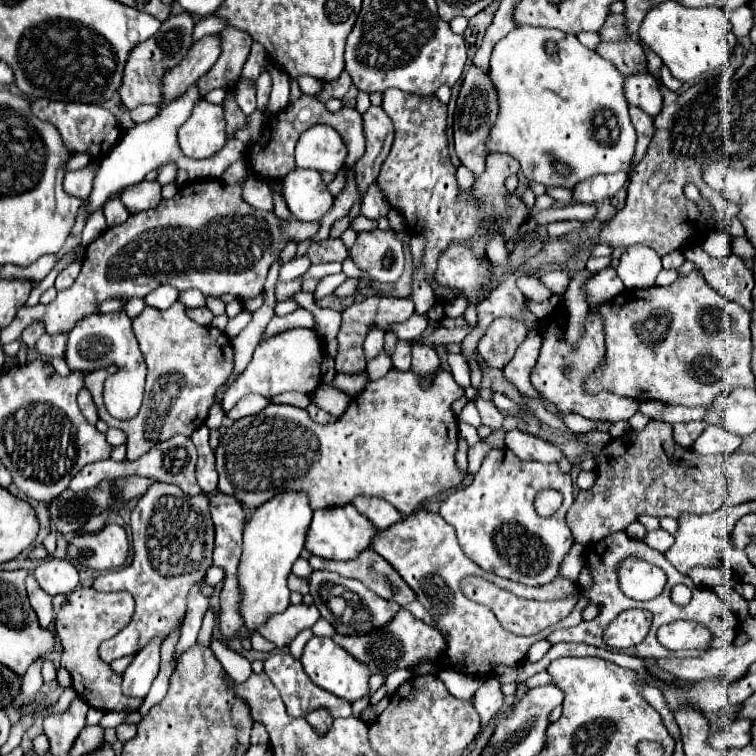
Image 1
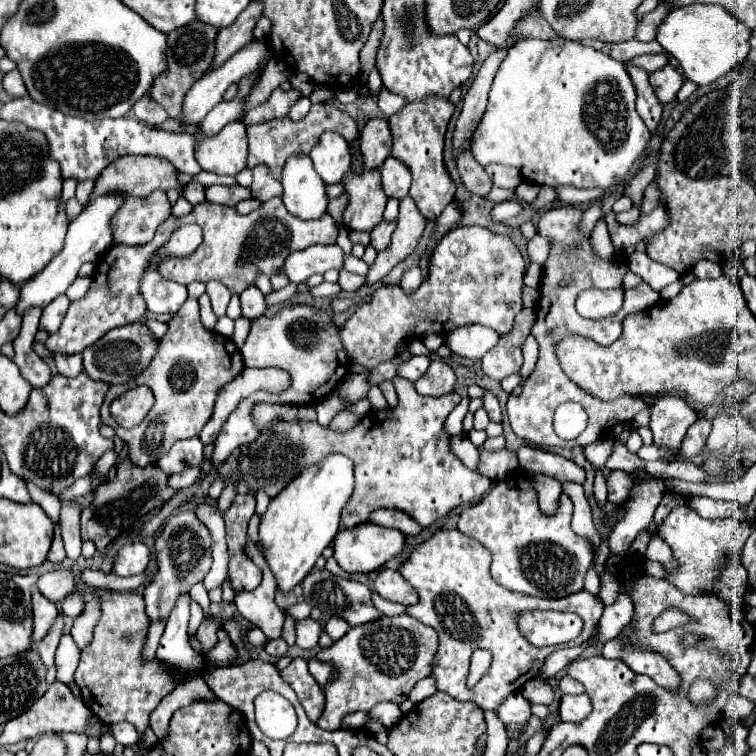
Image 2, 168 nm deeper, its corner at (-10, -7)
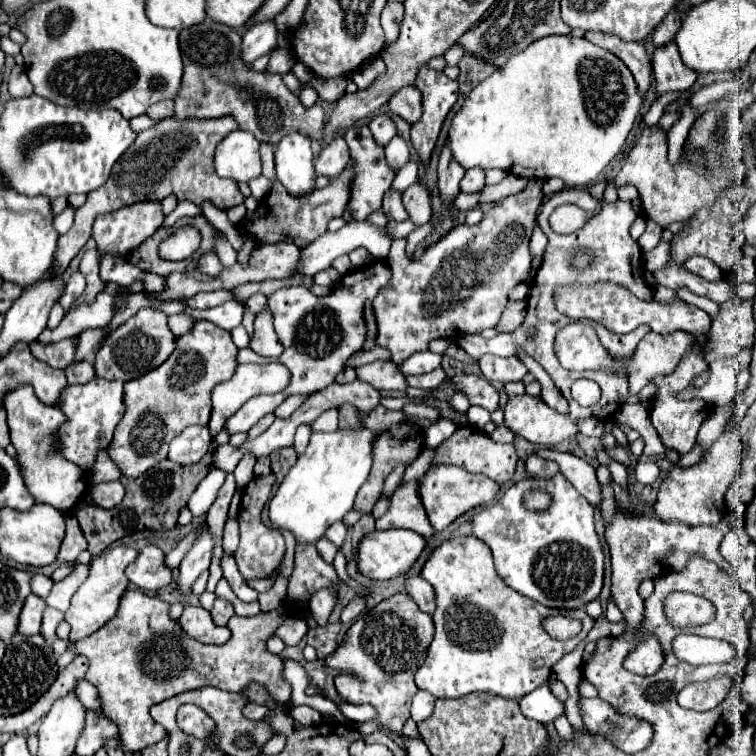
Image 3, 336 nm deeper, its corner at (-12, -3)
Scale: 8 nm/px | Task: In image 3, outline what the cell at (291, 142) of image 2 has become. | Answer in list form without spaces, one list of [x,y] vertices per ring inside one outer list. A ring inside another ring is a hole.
[[[204,20],[198,26],[186,28],[180,32],[180,50],[182,50],[182,60],[184,60],[184,80],[182,88],[174,100],[176,118],[220,118],[220,116],[234,116],[238,126],[246,132],[252,132],[256,140],[260,142],[270,142],[276,144],[284,134],[288,132],[302,132],[312,140],[322,138],[322,124],[324,124],[324,110],[314,104],[310,108],[302,108],[302,102],[296,92],[290,92],[286,84],[282,82],[280,74],[270,74],[270,72],[254,72],[250,64],[244,64],[240,60],[240,44],[242,44],[242,34],[238,30],[232,30],[224,24],[218,24],[214,20]]]

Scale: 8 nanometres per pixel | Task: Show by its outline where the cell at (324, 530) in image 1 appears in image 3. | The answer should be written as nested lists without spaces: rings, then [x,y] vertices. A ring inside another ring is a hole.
[[[374,530],[372,534],[364,536],[358,546],[358,568],[364,576],[372,580],[392,580],[396,576],[406,574],[412,568],[412,564],[422,554],[424,546],[426,540],[412,530],[384,530],[384,532]]]

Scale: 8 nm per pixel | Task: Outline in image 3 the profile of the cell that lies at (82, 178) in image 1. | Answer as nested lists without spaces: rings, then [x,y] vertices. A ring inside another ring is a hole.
[[[68,206],[62,214],[58,214],[58,216],[54,218],[54,224],[52,224],[52,226],[56,228],[58,234],[66,234],[66,232],[70,230],[72,222],[74,222],[74,208]]]

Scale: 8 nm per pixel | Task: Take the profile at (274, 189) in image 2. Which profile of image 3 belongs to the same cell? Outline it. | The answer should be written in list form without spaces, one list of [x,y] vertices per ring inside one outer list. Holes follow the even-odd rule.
[[[260,144],[260,156],[262,156],[262,174],[274,180],[274,148],[272,144]]]

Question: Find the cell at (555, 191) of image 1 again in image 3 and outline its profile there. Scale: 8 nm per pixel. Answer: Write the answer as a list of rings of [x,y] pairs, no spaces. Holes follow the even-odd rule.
[[[530,180],[528,186],[512,196],[506,196],[498,200],[476,226],[456,226],[452,228],[438,244],[430,246],[420,260],[408,260],[404,252],[404,238],[396,238],[392,242],[388,264],[392,270],[390,282],[380,288],[376,300],[374,300],[374,314],[378,322],[378,344],[392,354],[394,364],[402,364],[408,356],[414,352],[428,350],[430,340],[434,338],[460,338],[464,334],[478,334],[480,330],[494,328],[500,320],[506,304],[508,304],[508,292],[528,280],[530,272],[530,250],[528,242],[532,236],[532,230],[536,226],[538,208],[542,204],[542,182]]]

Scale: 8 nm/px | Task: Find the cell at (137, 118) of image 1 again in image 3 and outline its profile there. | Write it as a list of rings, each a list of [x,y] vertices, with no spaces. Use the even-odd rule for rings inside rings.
[[[164,100],[164,102],[158,102],[158,104],[152,104],[146,112],[152,120],[162,120],[162,118],[168,118],[174,114],[174,102],[172,100]]]

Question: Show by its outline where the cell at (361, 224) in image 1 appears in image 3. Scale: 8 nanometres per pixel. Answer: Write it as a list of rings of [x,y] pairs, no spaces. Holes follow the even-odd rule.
[[[352,126],[344,134],[344,140],[350,148],[352,160],[356,162],[356,178],[354,178],[354,184],[352,184],[352,196],[350,196],[348,208],[344,212],[344,220],[346,222],[366,220],[372,212],[376,212],[382,206],[382,196],[390,188],[396,172],[392,172],[388,168],[388,162],[384,160],[384,148],[380,144],[376,144],[376,140],[372,140],[368,126]]]

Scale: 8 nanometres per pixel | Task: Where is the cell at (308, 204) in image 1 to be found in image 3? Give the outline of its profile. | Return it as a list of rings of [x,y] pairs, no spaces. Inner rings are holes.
[[[290,132],[274,148],[276,178],[294,196],[306,196],[314,190],[314,152],[308,136]]]

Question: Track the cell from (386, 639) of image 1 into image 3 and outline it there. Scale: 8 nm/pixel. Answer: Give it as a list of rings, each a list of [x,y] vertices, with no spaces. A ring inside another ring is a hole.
[[[394,594],[356,618],[342,644],[326,658],[326,666],[336,670],[334,684],[340,698],[348,704],[370,704],[376,708],[376,718],[358,724],[362,736],[386,728],[392,734],[390,738],[406,750],[408,738],[402,734],[402,728],[410,718],[410,702],[418,692],[414,674],[424,664],[432,636],[432,618],[408,594]]]

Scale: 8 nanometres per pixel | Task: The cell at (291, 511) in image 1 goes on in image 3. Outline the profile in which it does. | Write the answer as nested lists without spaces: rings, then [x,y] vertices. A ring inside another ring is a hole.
[[[366,426],[352,428],[352,430],[336,430],[336,432],[316,432],[310,438],[310,444],[302,456],[298,456],[298,462],[292,466],[288,476],[282,480],[276,496],[270,500],[270,520],[276,528],[288,528],[296,540],[316,544],[328,526],[344,518],[346,512],[352,510],[356,492],[366,482],[370,468],[372,468],[372,444],[376,440],[376,434],[370,432]]]

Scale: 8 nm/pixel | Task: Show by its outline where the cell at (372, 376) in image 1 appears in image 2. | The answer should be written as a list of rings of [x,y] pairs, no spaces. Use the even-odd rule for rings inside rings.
[[[372,386],[370,392],[368,392],[368,400],[372,402],[372,410],[380,410],[380,408],[386,408],[386,400],[384,400],[384,394],[380,390],[380,386]]]

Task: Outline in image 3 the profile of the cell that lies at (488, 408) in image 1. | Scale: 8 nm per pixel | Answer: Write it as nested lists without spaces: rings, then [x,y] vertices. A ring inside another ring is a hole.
[[[454,374],[450,378],[450,384],[454,386],[456,392],[462,392],[470,404],[482,406],[488,412],[494,412],[498,408],[498,392],[486,378],[470,374]]]

